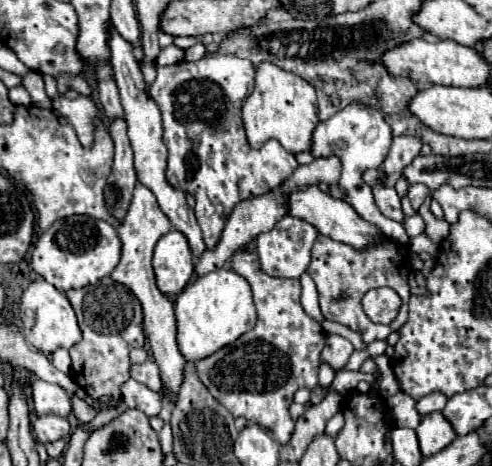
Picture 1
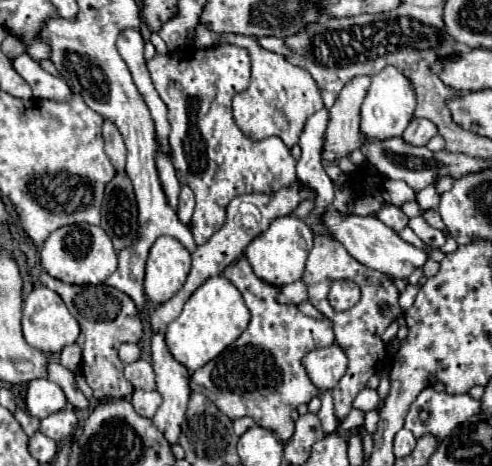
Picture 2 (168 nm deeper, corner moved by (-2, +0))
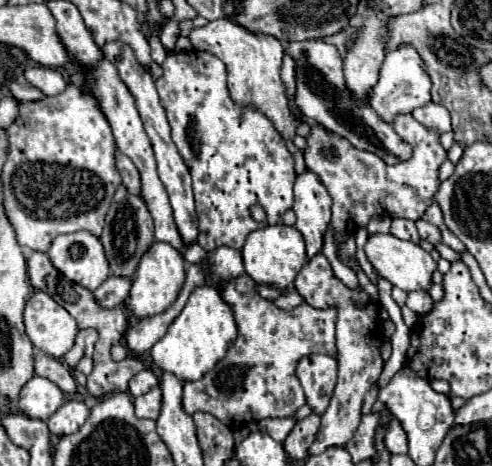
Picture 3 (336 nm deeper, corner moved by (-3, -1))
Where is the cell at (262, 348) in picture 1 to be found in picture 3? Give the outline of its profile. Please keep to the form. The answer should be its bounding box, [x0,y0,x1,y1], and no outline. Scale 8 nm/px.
[182,274,338,426]

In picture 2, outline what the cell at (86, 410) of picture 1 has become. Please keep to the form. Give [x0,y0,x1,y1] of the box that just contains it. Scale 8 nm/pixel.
[47,361,89,409]

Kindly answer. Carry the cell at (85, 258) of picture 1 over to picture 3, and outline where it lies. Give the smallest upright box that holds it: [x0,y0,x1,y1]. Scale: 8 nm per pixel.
[46,230,110,290]

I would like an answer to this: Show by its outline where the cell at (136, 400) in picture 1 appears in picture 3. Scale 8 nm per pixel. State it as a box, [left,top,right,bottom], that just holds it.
[134,388,162,420]

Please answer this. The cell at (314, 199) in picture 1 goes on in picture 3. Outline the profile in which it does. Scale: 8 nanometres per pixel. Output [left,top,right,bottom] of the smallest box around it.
[364,234,436,292]

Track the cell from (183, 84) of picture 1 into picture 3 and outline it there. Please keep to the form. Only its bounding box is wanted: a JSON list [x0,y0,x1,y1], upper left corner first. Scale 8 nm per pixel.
[156,52,296,250]

